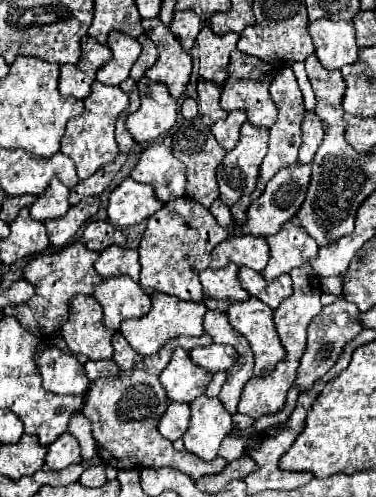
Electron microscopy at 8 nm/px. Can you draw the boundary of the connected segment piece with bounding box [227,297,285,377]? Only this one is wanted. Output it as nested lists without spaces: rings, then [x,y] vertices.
[[[251,297],[249,301],[231,305],[227,311],[229,323],[239,331],[251,345],[255,355],[255,377],[269,375],[275,365],[285,357],[285,349],[279,341],[273,311],[259,299]]]

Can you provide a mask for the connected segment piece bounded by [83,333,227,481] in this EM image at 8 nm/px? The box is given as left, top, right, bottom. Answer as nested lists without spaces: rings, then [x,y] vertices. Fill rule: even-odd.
[[[115,333],[113,347],[115,355],[113,361],[119,365],[121,373],[119,377],[107,377],[97,379],[89,385],[85,395],[85,409],[83,415],[93,425],[93,437],[97,441],[97,453],[103,459],[103,463],[115,467],[115,469],[145,469],[145,467],[171,467],[185,475],[189,475],[193,481],[207,477],[207,475],[219,475],[227,461],[217,457],[213,461],[201,461],[197,455],[189,451],[177,451],[173,443],[163,439],[157,431],[157,421],[167,409],[167,395],[165,389],[159,383],[159,373],[167,367],[173,351],[177,347],[183,347],[185,351],[191,351],[199,345],[211,345],[211,335],[203,333],[201,337],[175,337],[167,341],[159,353],[155,355],[139,355],[133,351],[133,347],[121,337],[121,333]]]

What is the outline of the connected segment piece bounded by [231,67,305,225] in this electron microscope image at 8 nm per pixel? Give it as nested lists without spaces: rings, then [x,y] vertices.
[[[283,67],[279,69],[279,73],[275,75],[273,83],[271,83],[271,97],[279,109],[279,119],[277,123],[269,129],[269,151],[263,159],[263,165],[261,165],[261,173],[259,173],[259,181],[257,181],[257,189],[253,191],[253,195],[249,197],[241,197],[233,207],[231,207],[231,215],[233,215],[233,221],[243,223],[245,217],[247,217],[247,207],[263,193],[267,181],[279,171],[283,169],[285,165],[291,165],[297,161],[297,151],[299,151],[299,145],[301,145],[301,121],[303,121],[303,115],[305,115],[305,107],[303,107],[303,95],[297,87],[297,79],[293,75],[293,69],[291,67]]]

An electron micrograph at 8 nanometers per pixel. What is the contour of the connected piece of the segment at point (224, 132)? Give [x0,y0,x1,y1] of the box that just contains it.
[211,111,247,151]

